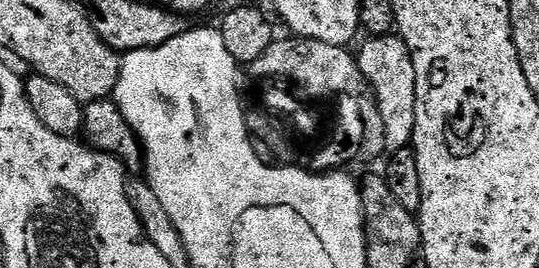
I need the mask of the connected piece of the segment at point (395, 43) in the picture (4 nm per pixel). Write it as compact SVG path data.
M370 36L365 40L367 42L356 50L356 57L384 120L387 151L407 149L413 143L416 128L416 68L412 64L410 49L398 36Z

